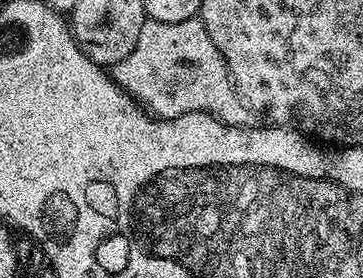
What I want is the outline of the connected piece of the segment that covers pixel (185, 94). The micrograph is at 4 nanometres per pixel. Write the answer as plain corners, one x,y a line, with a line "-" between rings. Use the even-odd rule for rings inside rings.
201,16
184,23
160,23
147,19
140,27
140,39
128,59
112,66
114,82
153,116
179,117
185,113
207,113
225,125
251,124
252,111
242,102
230,78
224,55
216,51

